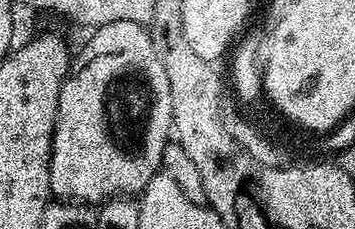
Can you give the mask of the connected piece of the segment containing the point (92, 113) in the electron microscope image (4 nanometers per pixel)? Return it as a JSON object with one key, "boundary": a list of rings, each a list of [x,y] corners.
{"boundary":[[[112,21],[106,25],[100,25],[92,30],[89,42],[81,49],[81,54],[72,58],[69,66],[69,75],[66,77],[63,87],[59,91],[59,107],[57,118],[53,128],[53,150],[49,160],[49,184],[50,194],[54,198],[70,203],[104,203],[115,197],[140,194],[147,187],[152,177],[158,176],[164,159],[164,147],[171,141],[173,133],[173,112],[171,111],[171,85],[167,83],[167,74],[163,71],[163,63],[157,57],[153,46],[153,40],[149,37],[148,28],[145,25],[136,25],[133,21]]]}

